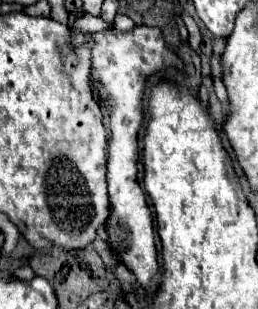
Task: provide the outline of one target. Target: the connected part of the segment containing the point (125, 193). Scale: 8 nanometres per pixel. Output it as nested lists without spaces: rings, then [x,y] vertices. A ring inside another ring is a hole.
[[[134,27],[128,33],[118,33],[116,29],[100,31],[84,35],[74,29],[74,43],[82,43],[92,37],[96,43],[92,47],[92,73],[90,79],[94,87],[100,91],[102,105],[110,113],[110,129],[112,139],[108,145],[108,195],[110,205],[114,207],[108,217],[108,233],[110,233],[110,249],[120,253],[124,265],[136,275],[142,287],[148,287],[158,273],[158,253],[154,241],[154,225],[152,213],[144,199],[144,193],[136,181],[136,163],[138,163],[138,145],[136,135],[142,123],[142,93],[148,75],[162,71],[168,65],[180,67],[182,61],[166,47],[164,35],[158,27]]]

